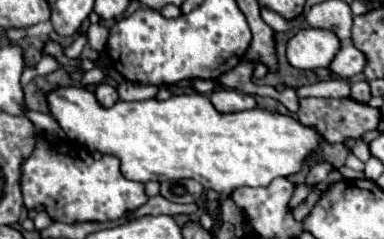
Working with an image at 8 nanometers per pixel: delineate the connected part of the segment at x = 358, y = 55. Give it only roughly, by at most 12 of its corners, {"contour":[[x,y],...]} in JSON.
{"contour":[[349,39],[329,69],[345,79],[365,69],[365,53]]}

